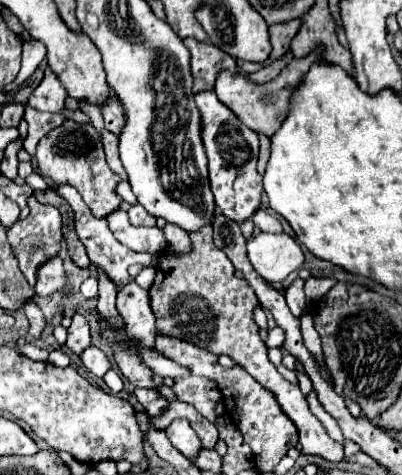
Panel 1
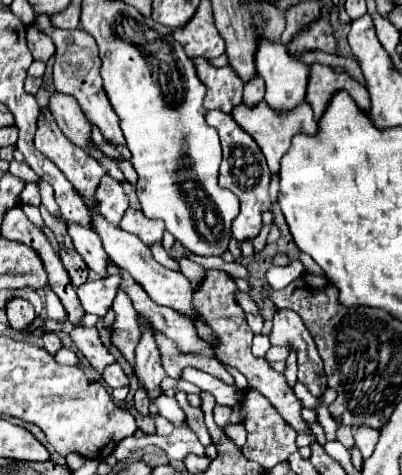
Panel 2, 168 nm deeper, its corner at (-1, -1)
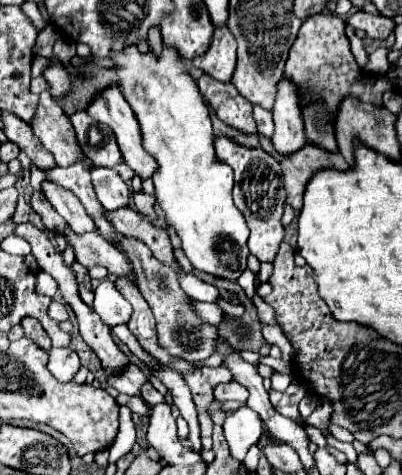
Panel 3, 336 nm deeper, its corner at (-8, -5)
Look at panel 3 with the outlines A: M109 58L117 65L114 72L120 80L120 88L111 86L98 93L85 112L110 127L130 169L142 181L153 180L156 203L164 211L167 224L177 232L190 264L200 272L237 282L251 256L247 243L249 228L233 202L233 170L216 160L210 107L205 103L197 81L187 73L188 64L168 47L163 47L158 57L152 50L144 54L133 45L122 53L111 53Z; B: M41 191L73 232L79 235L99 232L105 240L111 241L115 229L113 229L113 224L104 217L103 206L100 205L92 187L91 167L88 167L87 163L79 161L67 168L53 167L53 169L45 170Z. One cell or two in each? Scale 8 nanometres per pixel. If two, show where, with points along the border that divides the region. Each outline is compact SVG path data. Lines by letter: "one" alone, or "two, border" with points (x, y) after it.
A: two, border (120, 88), (123, 98), (139, 124), (143, 147), (158, 163), (158, 169), (151, 178)
B: two, border (45, 178), (50, 178), (55, 183), (69, 189), (92, 219), (98, 231)

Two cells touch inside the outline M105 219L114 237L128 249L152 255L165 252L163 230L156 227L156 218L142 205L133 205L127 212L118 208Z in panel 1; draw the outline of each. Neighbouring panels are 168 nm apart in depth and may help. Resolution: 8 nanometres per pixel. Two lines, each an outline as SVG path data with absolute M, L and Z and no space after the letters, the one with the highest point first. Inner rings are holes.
M133 205L132 207L130 207L130 209L128 209L127 213L129 215L129 221L130 223L132 223L133 226L156 226L156 218L150 215L150 213L148 213L148 211L146 211L146 209L142 207L142 205Z
M120 208L112 211L105 219L114 237L128 249L152 255L165 252L165 235L158 227L133 226L128 213Z

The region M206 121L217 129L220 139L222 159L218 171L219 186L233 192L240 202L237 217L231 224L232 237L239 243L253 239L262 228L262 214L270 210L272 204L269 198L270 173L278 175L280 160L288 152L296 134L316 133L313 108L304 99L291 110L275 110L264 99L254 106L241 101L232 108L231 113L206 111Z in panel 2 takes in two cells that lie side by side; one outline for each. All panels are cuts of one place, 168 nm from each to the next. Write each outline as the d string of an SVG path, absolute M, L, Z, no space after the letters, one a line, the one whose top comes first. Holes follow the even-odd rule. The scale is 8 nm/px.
M261 99L257 104L254 104L254 106L249 106L241 101L241 103L236 104L234 108L232 108L230 114L238 126L245 130L247 134L250 134L253 140L257 142L257 145L259 145L259 148L262 150L262 154L265 156L270 173L277 175L280 160L291 147L294 136L300 133L315 134L317 130L313 108L309 102L304 99L291 110L275 110L275 108L269 106L264 99Z
M221 110L206 111L206 121L209 126L217 129L220 139L222 159L218 171L219 186L233 192L240 202L237 217L231 224L232 237L239 243L253 239L262 228L262 214L270 210L272 204L269 198L270 171L265 156L253 137L238 126L230 113Z

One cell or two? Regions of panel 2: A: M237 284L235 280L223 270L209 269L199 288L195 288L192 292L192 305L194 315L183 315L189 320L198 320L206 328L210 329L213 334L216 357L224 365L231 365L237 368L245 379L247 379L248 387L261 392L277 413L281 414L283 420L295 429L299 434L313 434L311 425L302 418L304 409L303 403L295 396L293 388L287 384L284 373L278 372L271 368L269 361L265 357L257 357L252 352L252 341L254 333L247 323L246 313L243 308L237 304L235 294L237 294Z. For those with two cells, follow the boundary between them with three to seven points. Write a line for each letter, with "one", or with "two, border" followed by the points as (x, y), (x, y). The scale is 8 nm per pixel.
A: one

